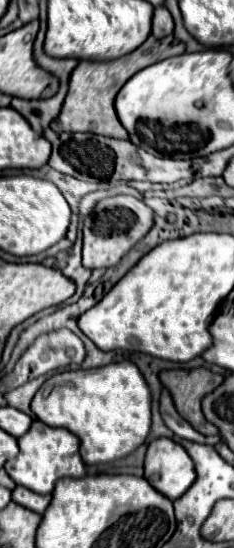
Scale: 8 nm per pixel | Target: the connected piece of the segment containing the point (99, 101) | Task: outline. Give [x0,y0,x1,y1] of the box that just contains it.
[57,36,175,140]

